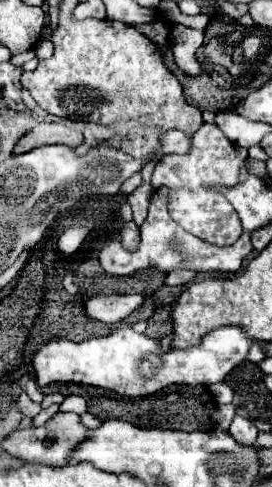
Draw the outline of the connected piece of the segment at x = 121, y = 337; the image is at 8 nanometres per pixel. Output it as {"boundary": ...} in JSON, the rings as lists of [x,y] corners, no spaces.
{"boundary":[[[120,327],[110,335],[92,337],[82,343],[66,339],[50,341],[32,355],[32,367],[40,387],[48,383],[82,383],[108,389],[124,397],[142,397],[172,383],[212,385],[224,381],[224,377],[246,359],[250,345],[252,341],[238,327],[220,327],[202,339],[200,345],[162,353],[160,341],[136,333],[132,327]]]}

